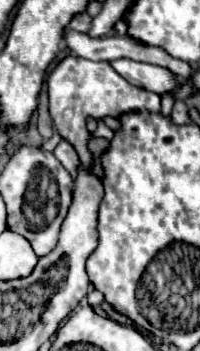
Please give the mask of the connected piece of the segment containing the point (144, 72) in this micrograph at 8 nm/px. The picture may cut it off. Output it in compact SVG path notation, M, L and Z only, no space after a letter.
M112 60L110 66L130 84L156 92L156 94L166 94L176 88L174 84L174 74L168 68L154 66L154 64L144 64L144 62L134 62L134 60Z

